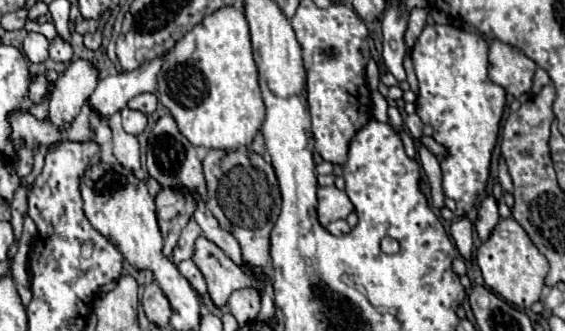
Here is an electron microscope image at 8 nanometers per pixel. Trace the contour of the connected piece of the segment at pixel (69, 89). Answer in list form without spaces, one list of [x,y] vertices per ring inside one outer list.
[[[77,59],[73,61],[63,75],[59,75],[51,103],[49,103],[49,121],[57,129],[69,127],[79,115],[83,103],[97,87],[97,71],[91,63]]]

